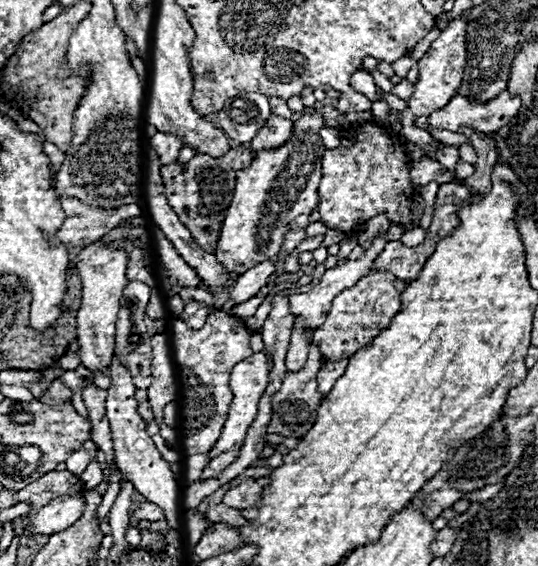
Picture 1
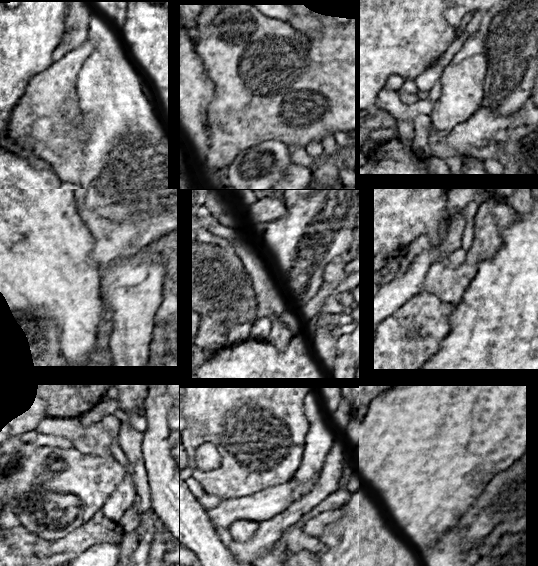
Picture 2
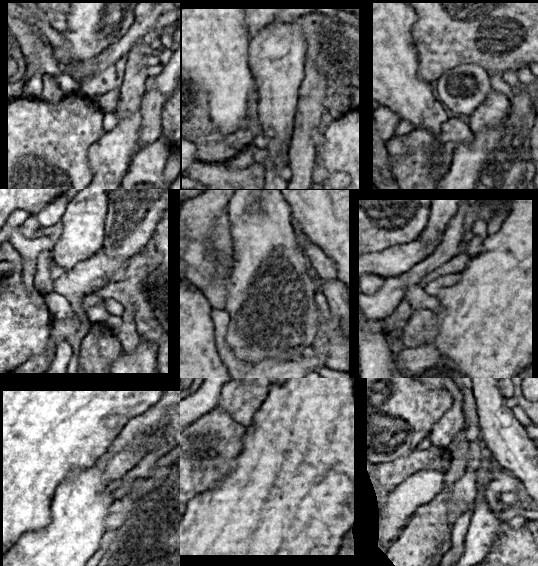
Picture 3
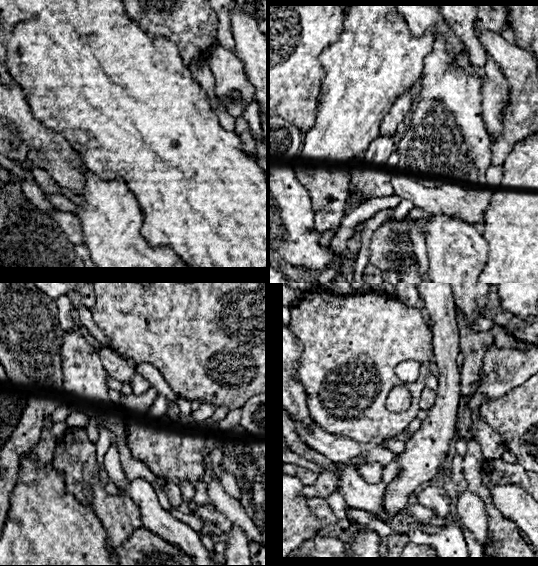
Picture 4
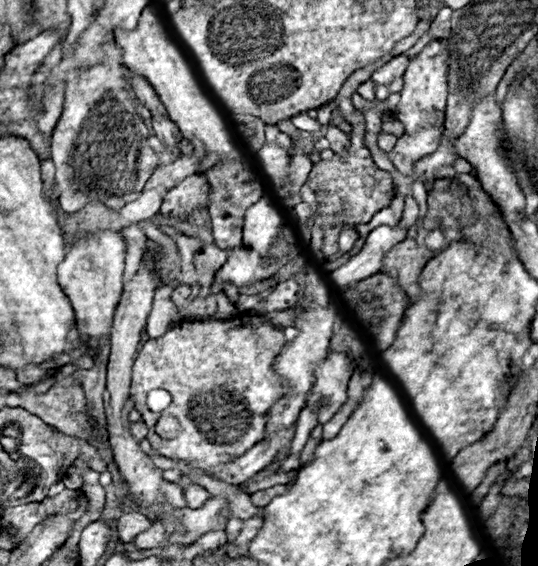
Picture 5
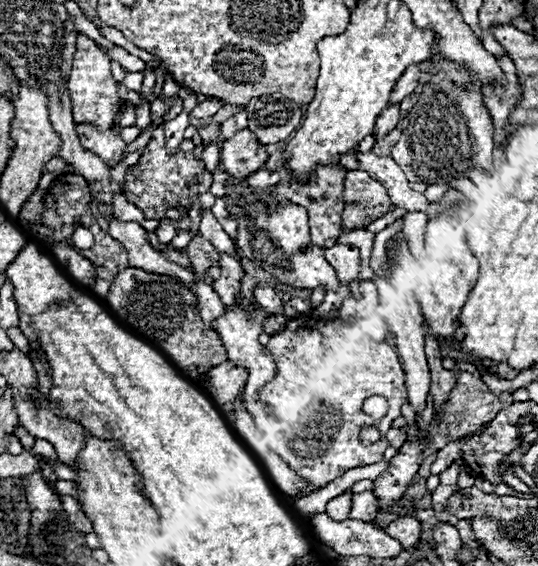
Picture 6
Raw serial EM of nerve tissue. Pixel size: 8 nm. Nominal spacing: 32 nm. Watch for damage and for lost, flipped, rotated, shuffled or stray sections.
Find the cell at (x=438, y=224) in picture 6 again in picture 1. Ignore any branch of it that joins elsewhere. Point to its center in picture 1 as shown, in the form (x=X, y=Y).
(x=103, y=270)

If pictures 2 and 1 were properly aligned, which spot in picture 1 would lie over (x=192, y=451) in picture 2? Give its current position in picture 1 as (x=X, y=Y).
(x=157, y=409)

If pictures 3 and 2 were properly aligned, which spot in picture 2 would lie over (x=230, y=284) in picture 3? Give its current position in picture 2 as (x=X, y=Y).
(x=81, y=157)

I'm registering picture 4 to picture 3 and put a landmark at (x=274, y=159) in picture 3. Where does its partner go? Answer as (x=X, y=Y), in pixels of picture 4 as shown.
(x=473, y=342)

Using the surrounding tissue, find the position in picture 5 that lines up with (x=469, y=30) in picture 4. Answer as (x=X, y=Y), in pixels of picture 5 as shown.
(x=77, y=23)

